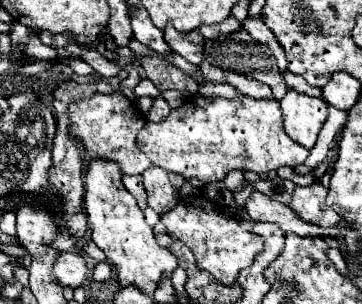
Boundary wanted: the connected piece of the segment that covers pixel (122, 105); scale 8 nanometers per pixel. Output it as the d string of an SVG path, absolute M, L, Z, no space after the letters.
M121 92L113 94L93 94L81 102L69 106L69 118L73 124L71 134L85 144L85 158L111 158L121 164L123 174L143 174L151 160L137 148L135 136L145 124L145 118L137 110L137 106L127 100Z

